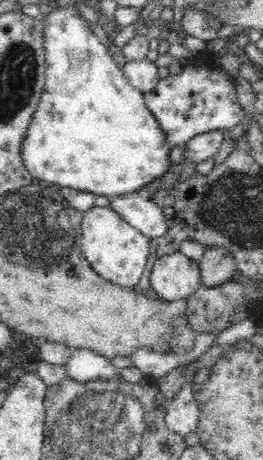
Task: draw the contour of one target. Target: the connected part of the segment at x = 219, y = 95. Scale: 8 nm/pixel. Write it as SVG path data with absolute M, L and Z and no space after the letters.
M206 51L200 55L191 52L191 56L197 56L197 60L191 60L187 68L175 76L168 75L158 83L158 86L144 95L146 106L153 112L159 120L161 127L167 131L167 139L171 145L186 145L191 139L200 134L211 132L212 130L225 130L237 126L240 122L245 122L247 114L243 113L243 108L238 102L236 80L224 70L220 64L220 58L215 52L209 55Z

